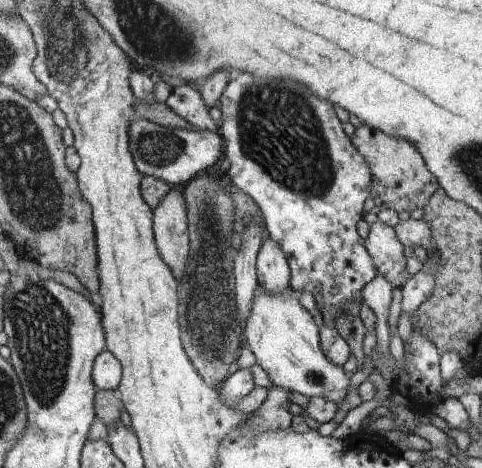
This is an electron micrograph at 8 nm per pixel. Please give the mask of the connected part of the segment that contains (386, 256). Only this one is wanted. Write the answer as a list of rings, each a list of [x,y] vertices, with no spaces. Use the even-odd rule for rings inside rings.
[[[376,221],[370,225],[365,240],[377,273],[386,278],[393,288],[400,288],[405,284],[409,278],[405,271],[406,258],[403,256],[403,245],[396,237],[394,228]]]

